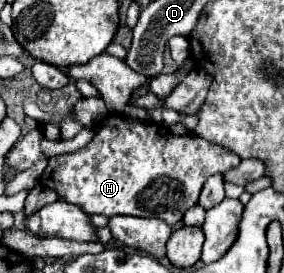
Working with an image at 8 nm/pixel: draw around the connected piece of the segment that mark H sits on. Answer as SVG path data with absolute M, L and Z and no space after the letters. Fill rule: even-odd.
M109 113L105 119L99 121L95 137L87 147L75 153L57 155L49 159L41 177L41 185L57 191L57 195L67 203L79 205L85 213L101 213L107 217L113 215L157 217L173 227L183 219L183 213L189 207L197 205L201 187L211 175L227 173L229 169L235 169L239 163L241 159L235 153L231 153L225 147L213 145L201 137L191 139L173 135L165 127L161 129L159 125L129 125L121 117L121 113Z

